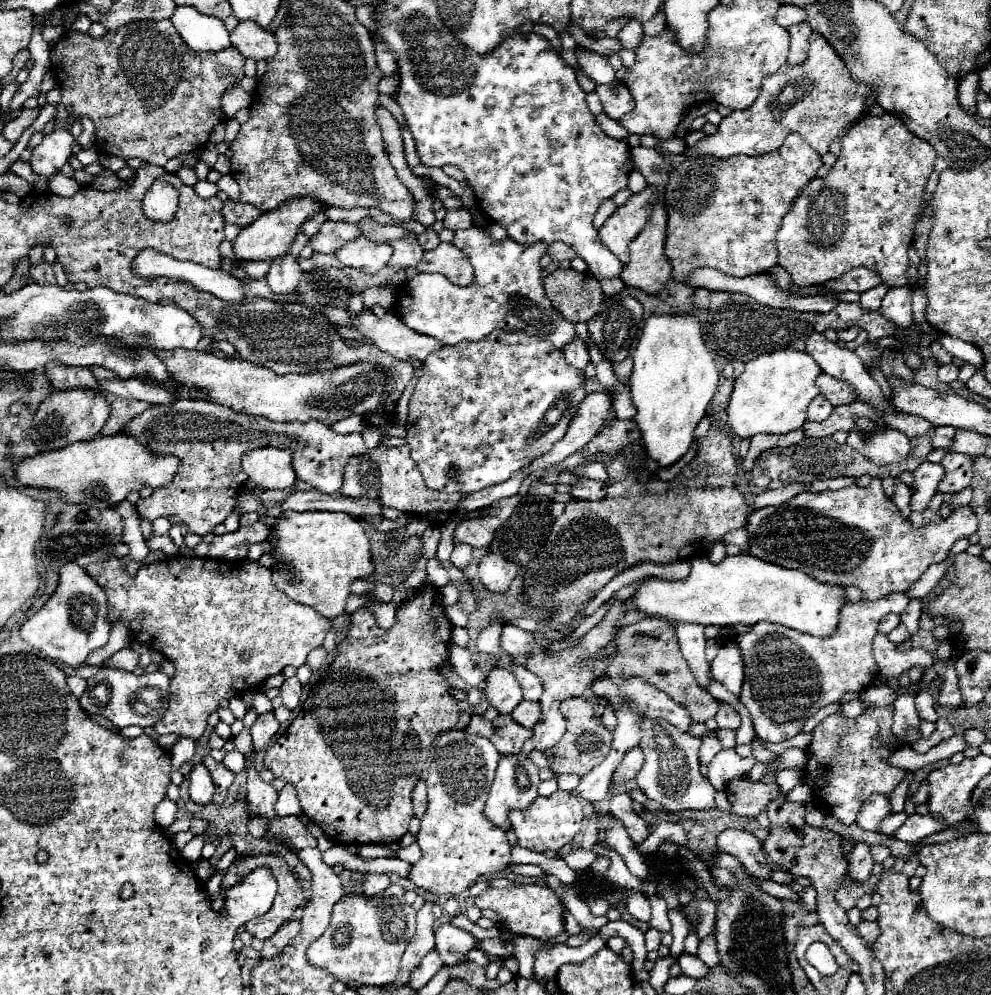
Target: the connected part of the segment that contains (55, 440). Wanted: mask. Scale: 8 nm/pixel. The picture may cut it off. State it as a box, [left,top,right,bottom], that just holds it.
[30,390,110,452]

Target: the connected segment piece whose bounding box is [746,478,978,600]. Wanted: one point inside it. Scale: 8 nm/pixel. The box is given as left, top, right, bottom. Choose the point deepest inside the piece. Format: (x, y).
(847, 537)

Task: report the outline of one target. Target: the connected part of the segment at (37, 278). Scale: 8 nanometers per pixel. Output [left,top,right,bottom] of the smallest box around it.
[30,262,56,284]

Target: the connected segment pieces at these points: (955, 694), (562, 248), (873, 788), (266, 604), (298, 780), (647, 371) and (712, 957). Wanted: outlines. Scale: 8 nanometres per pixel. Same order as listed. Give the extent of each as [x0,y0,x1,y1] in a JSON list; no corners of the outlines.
[[938,666,962,708],[546,242,576,262],[804,708,906,826],[92,556,332,740],[264,586,458,846],[630,314,718,468],[698,934,720,968]]

